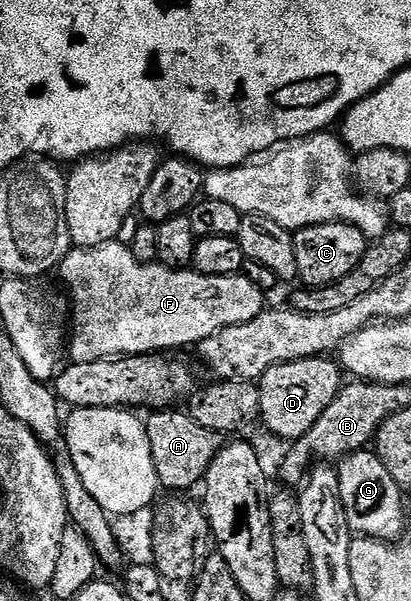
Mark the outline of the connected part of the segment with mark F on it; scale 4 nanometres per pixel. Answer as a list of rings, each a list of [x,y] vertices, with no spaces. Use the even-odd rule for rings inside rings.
[[[121,241],[104,243],[99,247],[85,247],[70,250],[69,256],[61,262],[59,276],[65,282],[68,302],[71,304],[71,334],[67,339],[67,355],[74,363],[94,363],[100,359],[116,359],[127,355],[152,355],[154,353],[173,353],[176,347],[196,348],[197,344],[207,341],[207,337],[215,337],[223,329],[231,329],[233,325],[243,325],[247,321],[255,321],[261,311],[266,310],[266,292],[259,289],[259,285],[251,285],[243,274],[229,276],[203,276],[194,269],[178,269],[176,267],[162,267],[160,263],[140,263],[135,261],[132,250],[125,247]]]

